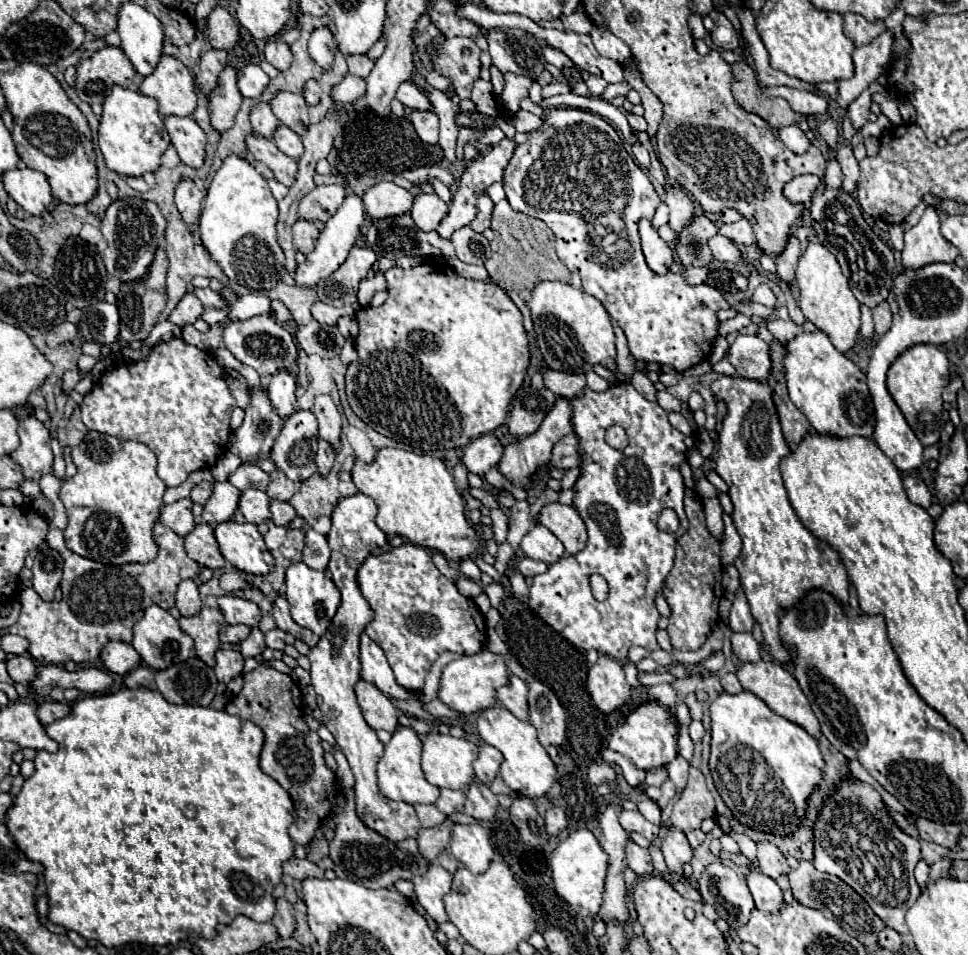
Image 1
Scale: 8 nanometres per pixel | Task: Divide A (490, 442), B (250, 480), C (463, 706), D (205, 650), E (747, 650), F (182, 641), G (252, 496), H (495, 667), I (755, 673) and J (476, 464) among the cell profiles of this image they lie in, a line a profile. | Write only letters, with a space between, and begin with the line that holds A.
A J
B
C H
D
E
F
G
I

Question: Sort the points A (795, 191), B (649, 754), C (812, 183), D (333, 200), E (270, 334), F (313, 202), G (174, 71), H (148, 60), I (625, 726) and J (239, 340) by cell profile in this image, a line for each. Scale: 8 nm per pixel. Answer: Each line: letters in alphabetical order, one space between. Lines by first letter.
A C
B I
D F
E J
G
H

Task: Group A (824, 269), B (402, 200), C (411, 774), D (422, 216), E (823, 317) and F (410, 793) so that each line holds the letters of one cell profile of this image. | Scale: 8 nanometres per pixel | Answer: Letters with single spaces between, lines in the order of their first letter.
A E
B
C F
D

